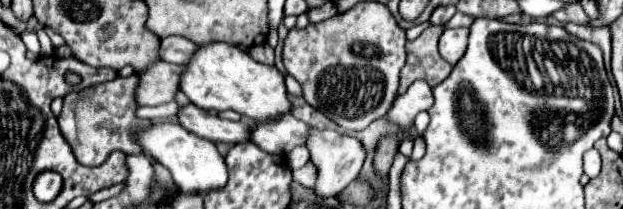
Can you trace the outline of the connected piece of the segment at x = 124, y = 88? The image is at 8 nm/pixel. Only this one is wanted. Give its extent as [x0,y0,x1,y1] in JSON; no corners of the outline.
[59,74,151,166]

